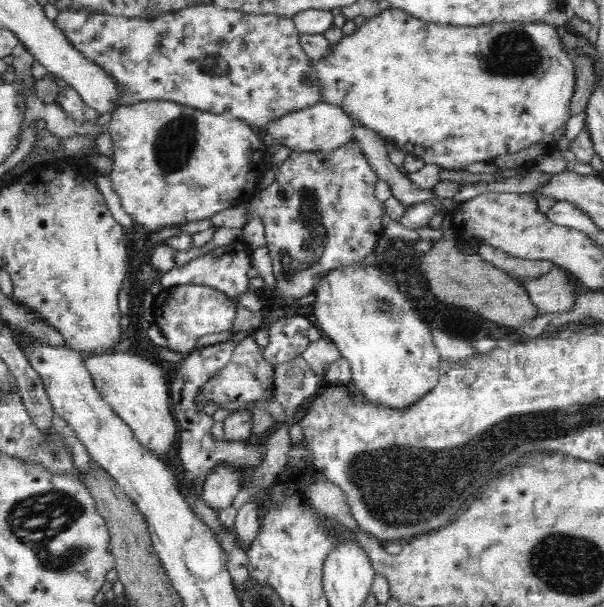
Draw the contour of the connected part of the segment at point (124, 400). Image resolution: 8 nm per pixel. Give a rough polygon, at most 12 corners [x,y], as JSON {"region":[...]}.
{"region":[[131,352],[84,362],[101,399],[158,458],[177,439],[157,364]]}

